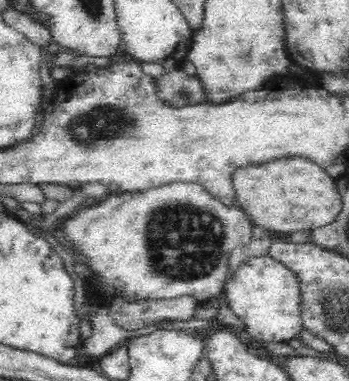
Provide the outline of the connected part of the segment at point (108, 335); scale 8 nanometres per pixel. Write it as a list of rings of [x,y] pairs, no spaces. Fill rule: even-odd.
[[[90,306],[88,309],[93,332],[89,340],[81,344],[78,351],[83,352],[89,358],[97,358],[101,354],[109,353],[130,338],[149,335],[156,329],[170,330],[180,326],[177,322],[159,321],[145,328],[141,328],[141,330],[121,330],[113,324],[107,311],[108,307],[105,306]]]

